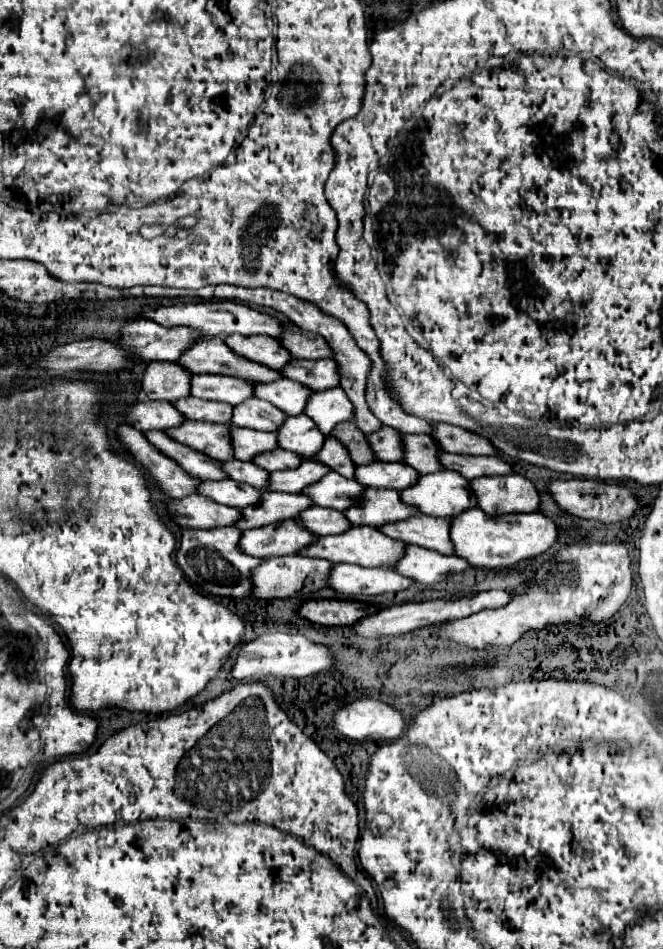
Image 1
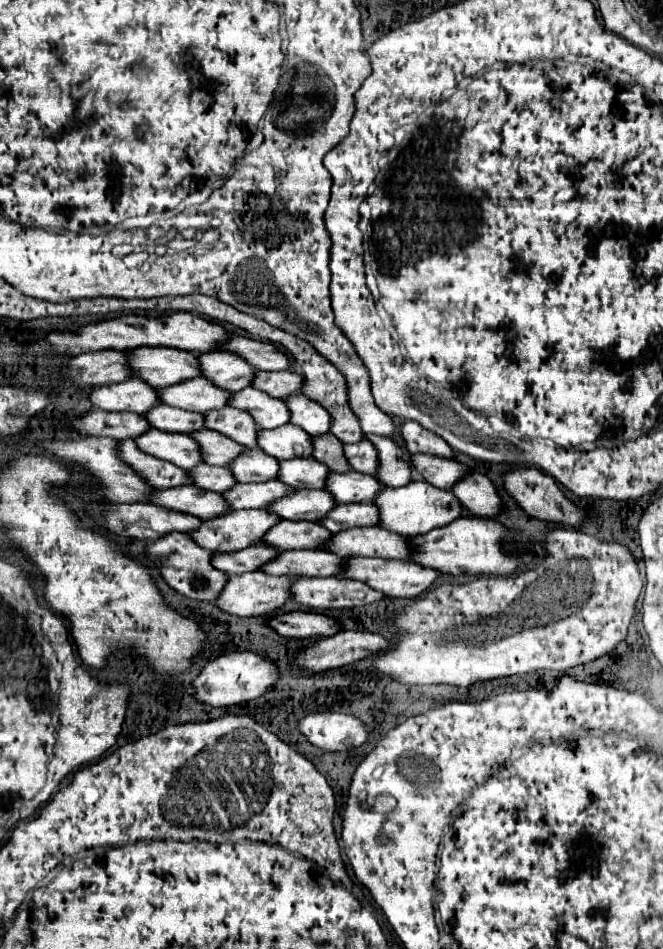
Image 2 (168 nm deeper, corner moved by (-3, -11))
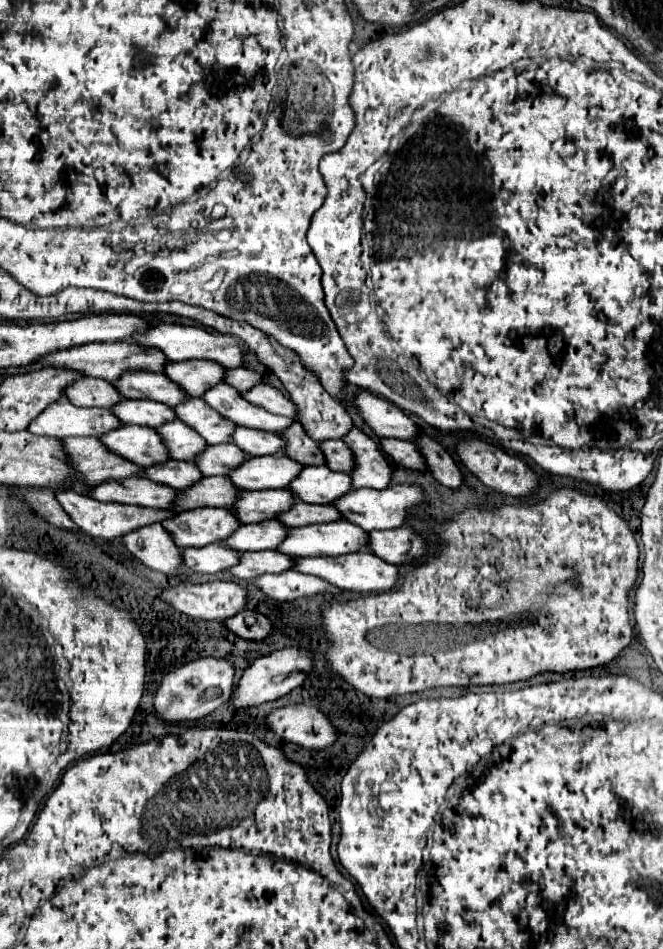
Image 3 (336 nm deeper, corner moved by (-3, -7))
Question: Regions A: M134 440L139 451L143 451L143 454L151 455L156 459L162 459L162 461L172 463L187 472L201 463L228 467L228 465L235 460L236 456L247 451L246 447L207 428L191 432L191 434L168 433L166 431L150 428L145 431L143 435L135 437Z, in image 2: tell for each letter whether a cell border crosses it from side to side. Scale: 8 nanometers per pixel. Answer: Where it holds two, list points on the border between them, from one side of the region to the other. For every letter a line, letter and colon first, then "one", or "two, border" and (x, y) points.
A: two, border (190, 434), (191, 438), (198, 445), (202, 462)

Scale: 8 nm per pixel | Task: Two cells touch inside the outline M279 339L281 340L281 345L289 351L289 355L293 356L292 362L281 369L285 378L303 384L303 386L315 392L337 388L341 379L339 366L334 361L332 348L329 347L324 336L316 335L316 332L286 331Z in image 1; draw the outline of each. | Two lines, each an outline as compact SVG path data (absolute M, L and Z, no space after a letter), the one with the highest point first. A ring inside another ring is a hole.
M286 331L281 337L281 345L289 351L293 359L319 360L333 358L332 348L327 344L322 335L316 332Z
M333 358L293 359L281 371L285 378L303 384L315 392L337 388L341 379L339 366Z

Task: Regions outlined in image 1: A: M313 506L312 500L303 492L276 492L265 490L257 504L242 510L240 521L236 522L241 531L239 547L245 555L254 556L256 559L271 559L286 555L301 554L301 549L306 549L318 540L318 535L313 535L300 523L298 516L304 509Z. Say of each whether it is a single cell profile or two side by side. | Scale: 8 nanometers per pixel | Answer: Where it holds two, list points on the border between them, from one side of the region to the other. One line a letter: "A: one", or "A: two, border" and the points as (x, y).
A: two, border (296, 519), (288, 518), (241, 531)

